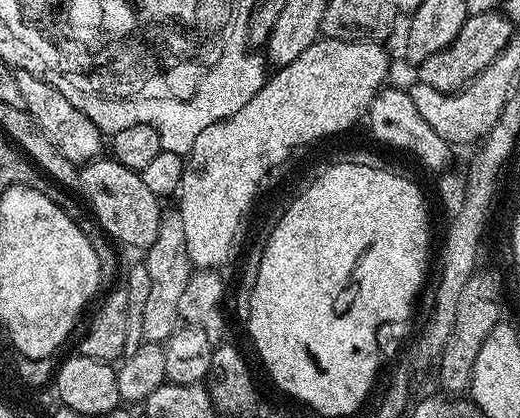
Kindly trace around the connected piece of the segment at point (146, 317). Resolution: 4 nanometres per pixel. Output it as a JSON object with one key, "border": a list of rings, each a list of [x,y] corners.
{"border":[[[170,212],[162,217],[159,232],[155,236],[155,244],[149,246],[144,258],[145,271],[147,276],[151,276],[151,292],[147,295],[147,304],[143,304],[141,337],[146,342],[164,344],[179,329],[179,300],[183,296],[183,288],[187,288],[191,277],[187,239],[180,214]]]}

